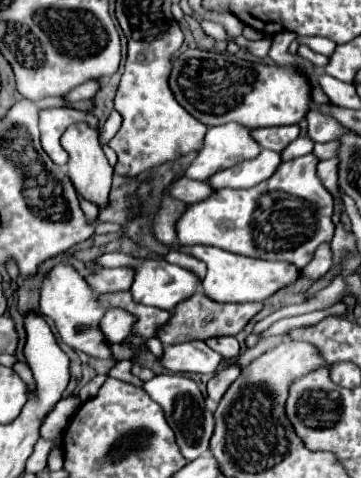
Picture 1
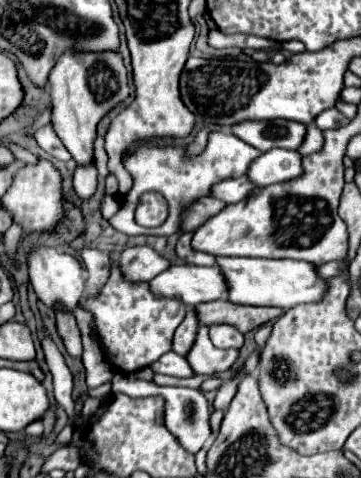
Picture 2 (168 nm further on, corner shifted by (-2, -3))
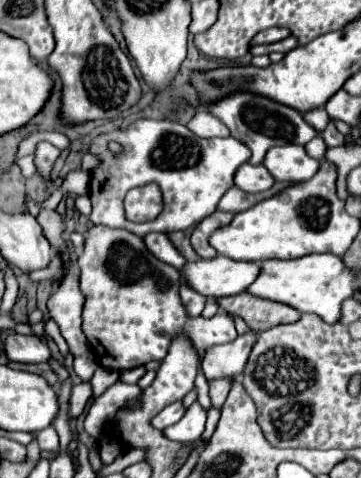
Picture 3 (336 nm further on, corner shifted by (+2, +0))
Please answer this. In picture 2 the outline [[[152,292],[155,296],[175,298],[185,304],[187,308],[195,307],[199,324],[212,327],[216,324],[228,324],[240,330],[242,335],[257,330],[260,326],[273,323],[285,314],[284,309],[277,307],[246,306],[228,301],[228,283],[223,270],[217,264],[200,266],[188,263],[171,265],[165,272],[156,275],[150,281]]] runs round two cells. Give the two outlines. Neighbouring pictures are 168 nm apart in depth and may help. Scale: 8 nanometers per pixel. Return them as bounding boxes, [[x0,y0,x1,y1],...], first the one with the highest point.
[[150,264,229,308],[195,299,285,335]]

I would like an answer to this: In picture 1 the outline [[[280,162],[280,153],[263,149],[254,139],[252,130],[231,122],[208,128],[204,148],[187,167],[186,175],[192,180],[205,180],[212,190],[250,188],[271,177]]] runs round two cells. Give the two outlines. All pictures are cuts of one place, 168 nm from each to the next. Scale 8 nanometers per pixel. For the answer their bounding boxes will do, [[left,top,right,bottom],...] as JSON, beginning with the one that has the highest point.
[[186,123,263,180],[205,149,280,190]]

